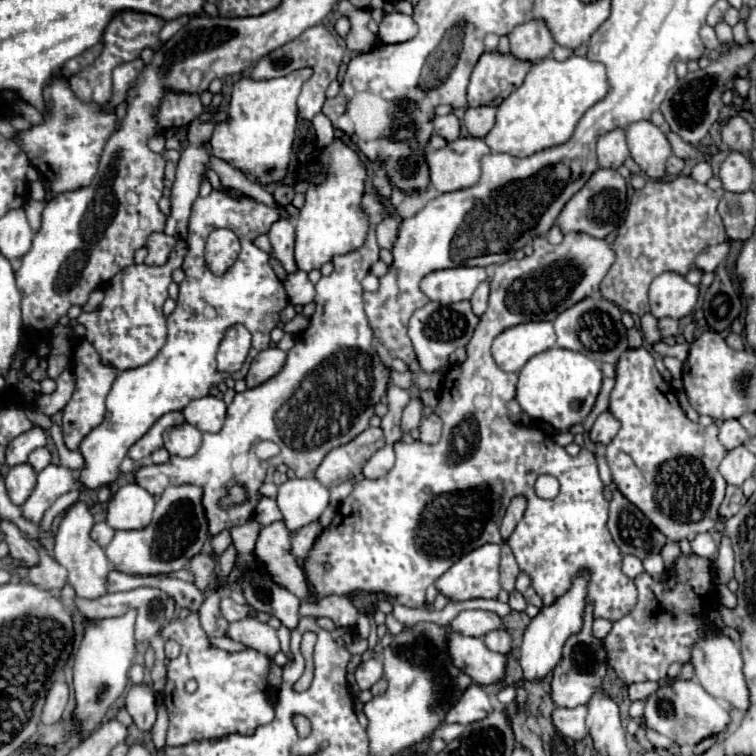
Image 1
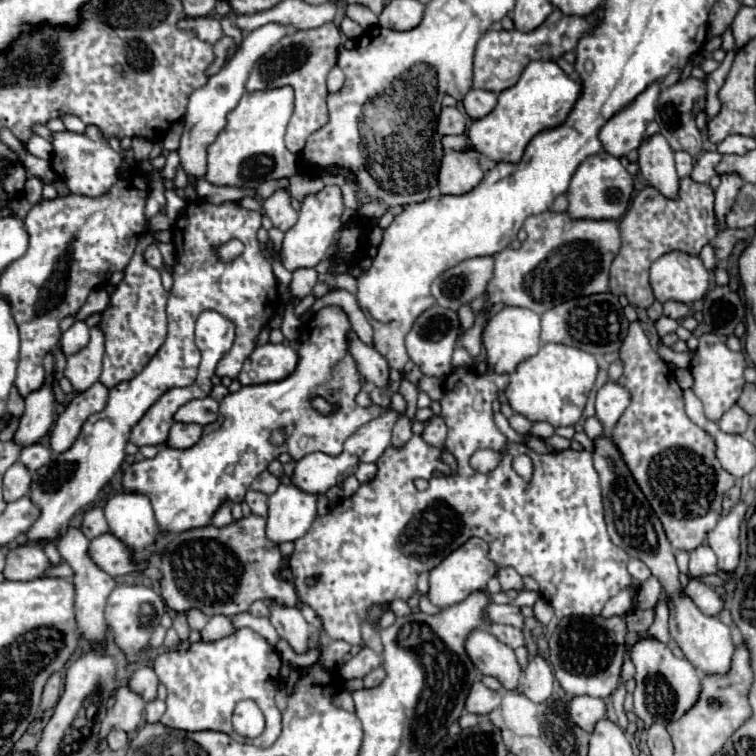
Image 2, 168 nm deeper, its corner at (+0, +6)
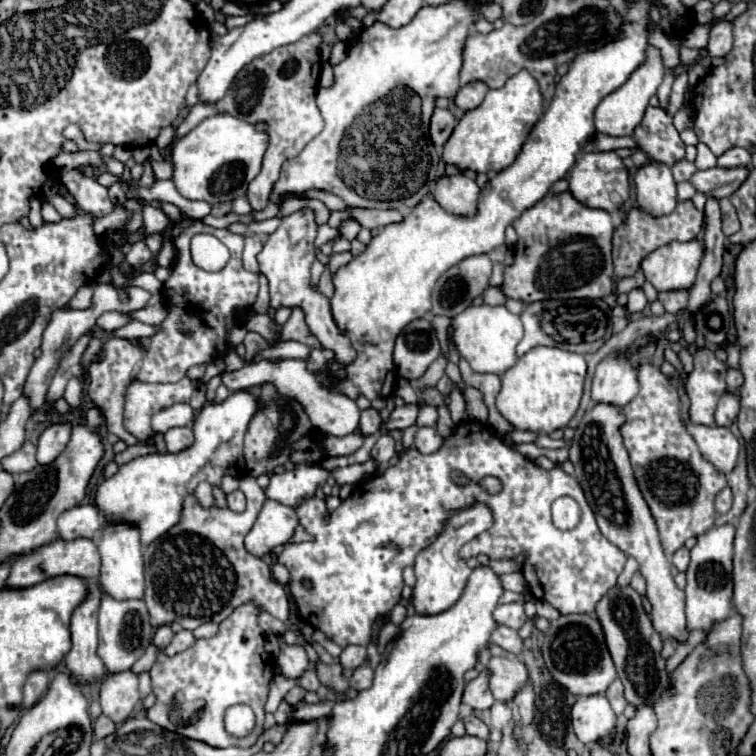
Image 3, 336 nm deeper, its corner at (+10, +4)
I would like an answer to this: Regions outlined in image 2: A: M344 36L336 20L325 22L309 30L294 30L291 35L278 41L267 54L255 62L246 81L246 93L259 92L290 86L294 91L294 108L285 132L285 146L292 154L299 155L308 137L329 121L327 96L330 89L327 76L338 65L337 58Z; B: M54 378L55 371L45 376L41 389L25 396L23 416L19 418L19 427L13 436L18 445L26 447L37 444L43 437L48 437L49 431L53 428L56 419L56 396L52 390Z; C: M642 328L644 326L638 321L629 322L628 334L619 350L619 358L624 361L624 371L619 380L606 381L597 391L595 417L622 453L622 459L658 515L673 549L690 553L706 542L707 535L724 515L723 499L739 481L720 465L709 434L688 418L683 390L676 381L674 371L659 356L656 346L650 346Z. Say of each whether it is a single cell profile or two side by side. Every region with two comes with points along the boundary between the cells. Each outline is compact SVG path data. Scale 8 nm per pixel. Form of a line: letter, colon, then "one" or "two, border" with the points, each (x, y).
A: one
B: one
C: two, border (617, 382), (621, 383), (629, 391), (630, 401), (615, 422), (610, 433)

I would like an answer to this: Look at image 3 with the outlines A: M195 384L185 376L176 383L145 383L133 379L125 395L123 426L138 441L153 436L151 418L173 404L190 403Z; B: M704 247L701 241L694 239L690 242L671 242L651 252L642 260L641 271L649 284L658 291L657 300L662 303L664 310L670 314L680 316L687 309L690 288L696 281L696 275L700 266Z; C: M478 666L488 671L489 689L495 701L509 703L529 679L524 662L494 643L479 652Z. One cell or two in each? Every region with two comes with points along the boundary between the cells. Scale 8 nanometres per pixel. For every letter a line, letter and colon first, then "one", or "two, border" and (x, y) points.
A: one
B: two, border (688, 291), (670, 290), (658, 292)
C: one

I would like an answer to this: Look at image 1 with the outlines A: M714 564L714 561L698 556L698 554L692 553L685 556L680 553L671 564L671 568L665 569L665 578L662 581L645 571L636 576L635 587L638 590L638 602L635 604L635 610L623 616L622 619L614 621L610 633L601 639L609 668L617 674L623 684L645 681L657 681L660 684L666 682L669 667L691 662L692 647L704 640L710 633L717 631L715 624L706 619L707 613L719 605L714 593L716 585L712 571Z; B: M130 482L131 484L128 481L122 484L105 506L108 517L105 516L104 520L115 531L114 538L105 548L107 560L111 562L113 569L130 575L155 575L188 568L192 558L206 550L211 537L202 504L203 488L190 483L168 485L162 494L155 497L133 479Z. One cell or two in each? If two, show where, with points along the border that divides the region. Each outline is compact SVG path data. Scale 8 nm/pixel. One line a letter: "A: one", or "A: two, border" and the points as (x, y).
A: one
B: two, border (155, 497), (151, 519), (144, 527), (118, 529), (115, 531)

